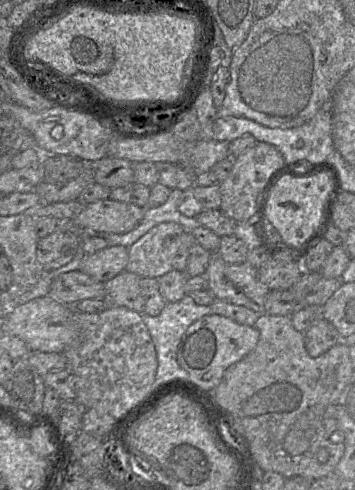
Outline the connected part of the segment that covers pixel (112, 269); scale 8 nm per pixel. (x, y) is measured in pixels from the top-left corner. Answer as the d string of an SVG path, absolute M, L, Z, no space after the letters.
M109 245L94 254L85 255L80 271L98 282L105 283L125 271L127 262L128 248Z

